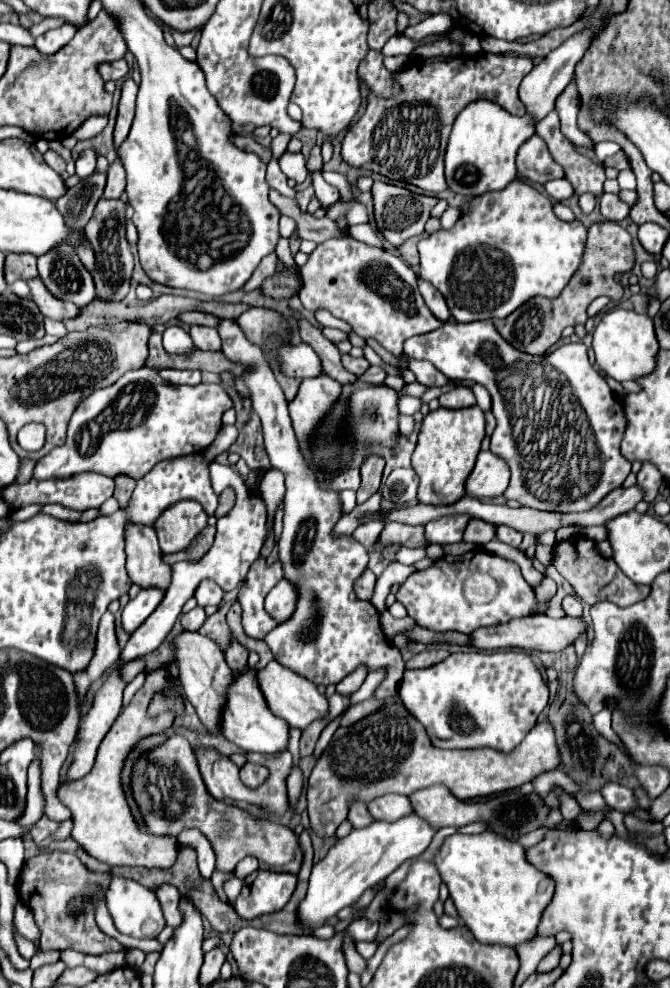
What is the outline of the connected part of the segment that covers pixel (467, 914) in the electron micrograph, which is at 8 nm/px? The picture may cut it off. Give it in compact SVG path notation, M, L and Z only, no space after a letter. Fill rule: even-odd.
M491 830L475 836L453 834L443 840L433 864L449 888L459 918L477 940L513 948L537 934L541 912L553 898L553 880L531 864L525 864L525 852L519 842Z

